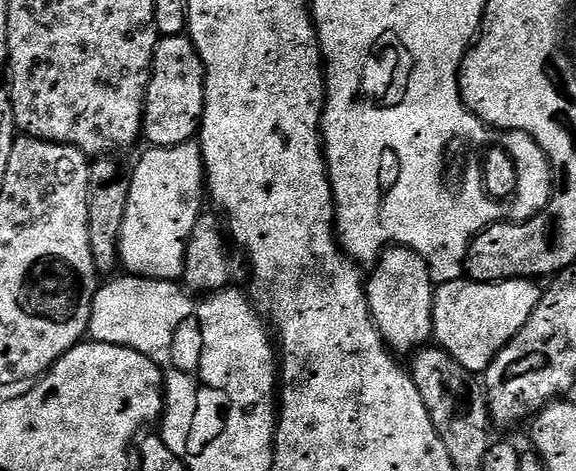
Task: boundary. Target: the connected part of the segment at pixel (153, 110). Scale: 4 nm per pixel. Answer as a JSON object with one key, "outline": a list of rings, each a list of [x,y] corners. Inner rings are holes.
{"outline":[[[182,35],[180,37],[161,37],[157,43],[157,50],[153,56],[153,74],[149,80],[149,90],[145,96],[145,124],[143,126],[144,140],[149,140],[150,146],[157,146],[159,148],[171,148],[177,144],[185,144],[188,141],[194,140],[198,136],[201,127],[201,116],[205,110],[205,68],[201,62],[201,56],[199,51],[194,47],[193,41],[188,35]]]}

